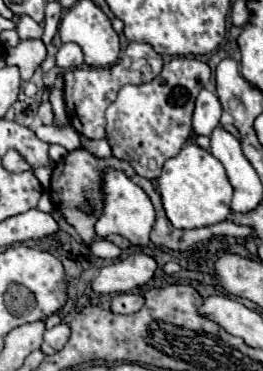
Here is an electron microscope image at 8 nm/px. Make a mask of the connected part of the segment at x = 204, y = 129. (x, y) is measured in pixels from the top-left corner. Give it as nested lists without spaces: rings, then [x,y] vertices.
[[[203,89],[197,95],[195,111],[193,111],[193,131],[197,135],[211,135],[211,131],[219,125],[221,103],[211,89]]]

